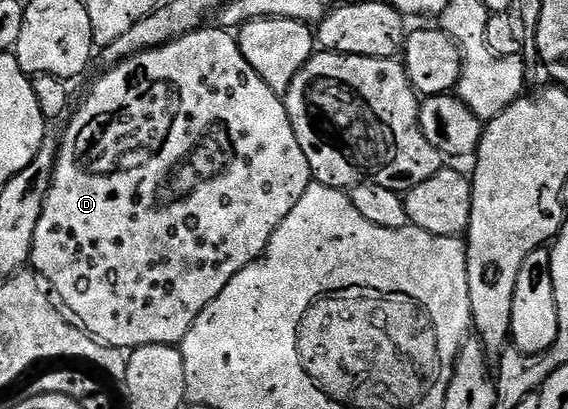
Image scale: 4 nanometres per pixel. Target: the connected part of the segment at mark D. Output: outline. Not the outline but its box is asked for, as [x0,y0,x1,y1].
[30,27,314,351]

